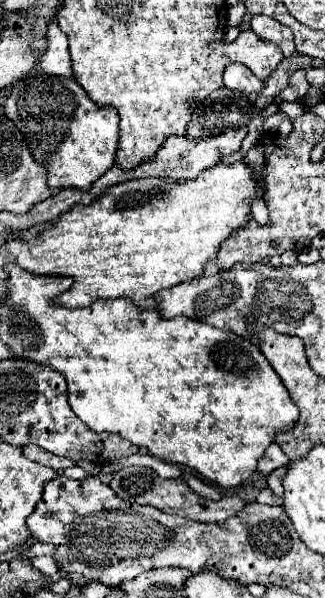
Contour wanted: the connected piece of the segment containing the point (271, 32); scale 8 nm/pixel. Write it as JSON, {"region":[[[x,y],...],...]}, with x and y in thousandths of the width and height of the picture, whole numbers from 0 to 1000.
{"region":[[[778,27],[772,50],[797,64],[852,74],[871,84],[877,94],[895,94],[895,87],[902,87],[902,54],[895,54],[895,47],[871,43],[865,37],[852,37],[846,30],[828,30],[828,27]]]}

